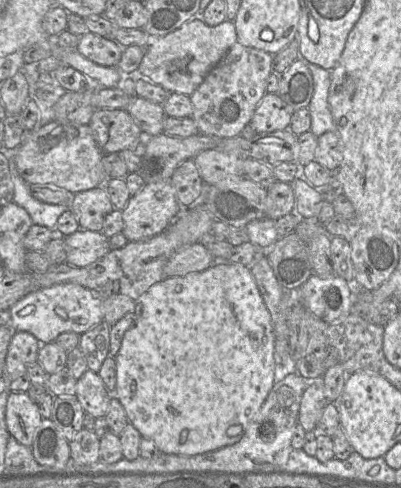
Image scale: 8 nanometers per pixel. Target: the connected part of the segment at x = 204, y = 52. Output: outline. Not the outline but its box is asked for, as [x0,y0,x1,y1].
[138,20,236,96]

